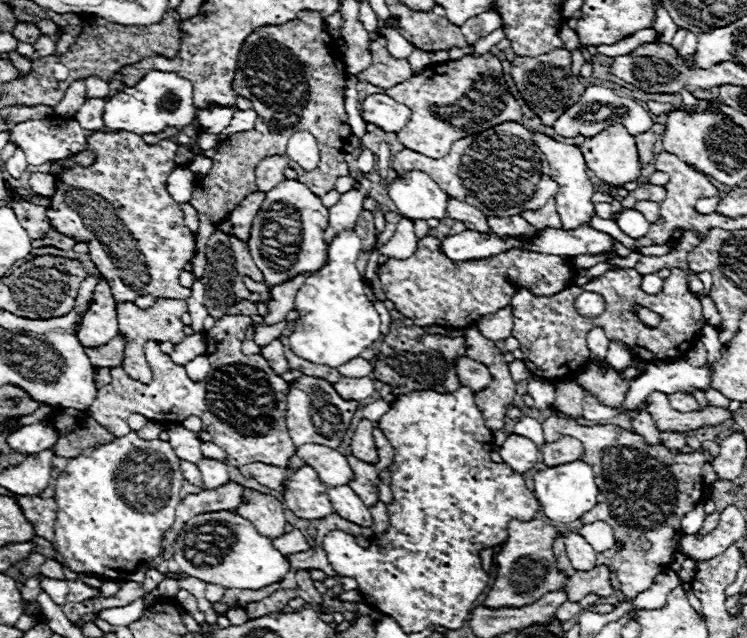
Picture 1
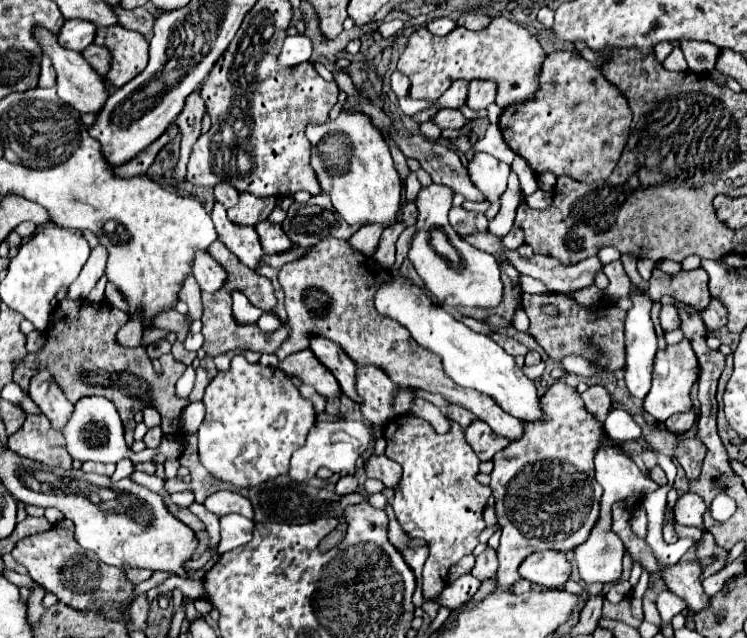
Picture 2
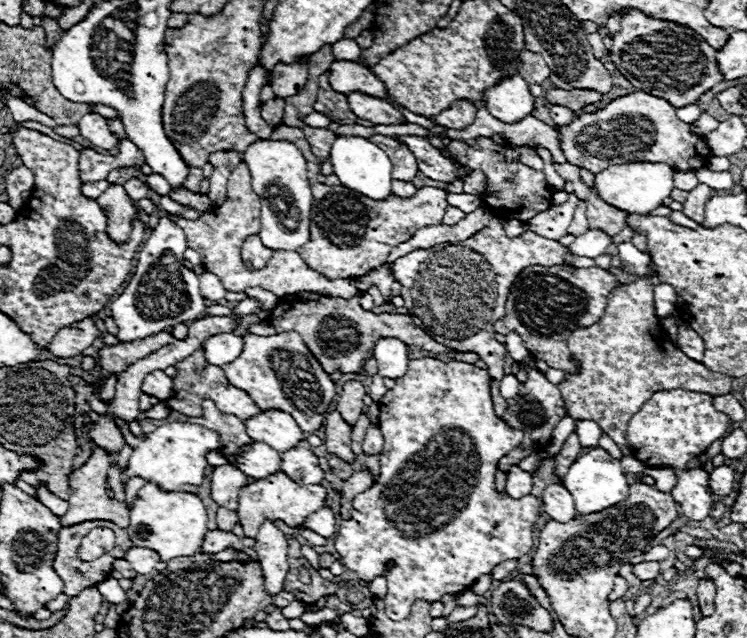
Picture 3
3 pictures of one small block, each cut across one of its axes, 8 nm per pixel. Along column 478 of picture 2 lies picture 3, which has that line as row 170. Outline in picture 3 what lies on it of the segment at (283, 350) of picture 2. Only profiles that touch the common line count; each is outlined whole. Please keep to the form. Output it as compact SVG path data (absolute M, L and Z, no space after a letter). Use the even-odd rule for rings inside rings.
M374 134L368 138L370 142L376 142L376 146L380 146L390 162L392 162L392 178L394 180L406 180L412 182L416 172L418 172L418 162L416 156L408 150L408 146L404 142L400 142L398 138L390 138L390 136L382 136L382 134Z

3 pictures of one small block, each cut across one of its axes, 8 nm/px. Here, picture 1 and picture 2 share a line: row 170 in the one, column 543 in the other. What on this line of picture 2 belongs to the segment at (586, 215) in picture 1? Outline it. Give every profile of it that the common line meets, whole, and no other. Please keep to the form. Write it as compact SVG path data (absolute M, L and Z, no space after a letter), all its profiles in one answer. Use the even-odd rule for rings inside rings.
M544 550L544 552L534 552L532 556L528 556L520 564L518 572L522 578L530 580L532 584L540 584L544 588L560 588L568 582L572 564L562 552Z

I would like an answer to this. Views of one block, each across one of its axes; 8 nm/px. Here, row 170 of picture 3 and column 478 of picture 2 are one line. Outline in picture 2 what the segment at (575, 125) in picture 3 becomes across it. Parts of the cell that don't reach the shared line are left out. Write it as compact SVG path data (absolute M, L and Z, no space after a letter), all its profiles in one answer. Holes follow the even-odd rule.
M554 382L548 392L542 396L544 412L548 412L548 420L544 424L524 424L524 436L514 440L506 450L494 456L492 470L492 496L496 498L496 516L502 526L500 538L500 568L496 580L482 582L480 590L472 600L480 600L480 596L488 596L492 590L508 590L514 582L520 580L518 566L526 556L538 552L540 548L554 548L556 552L572 552L576 546L588 540L594 524L600 518L600 498L602 486L594 480L594 456L598 446L606 440L602 424L586 410L580 394L564 382Z

